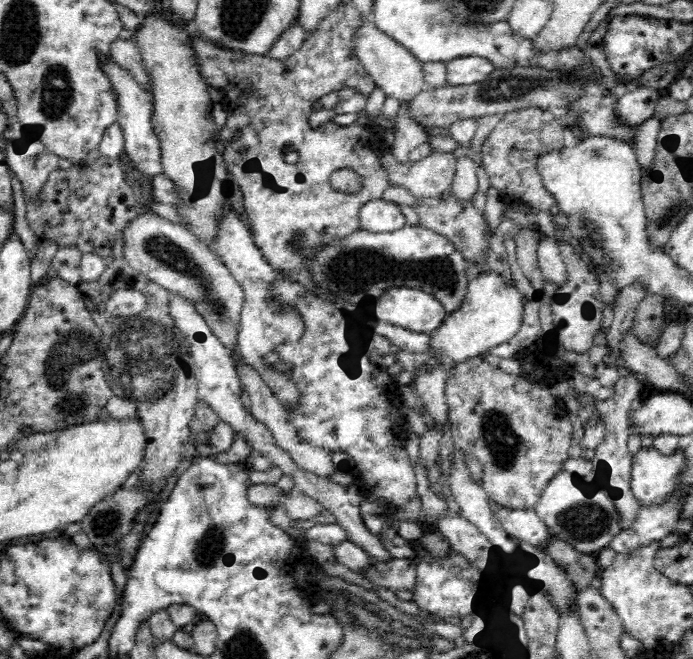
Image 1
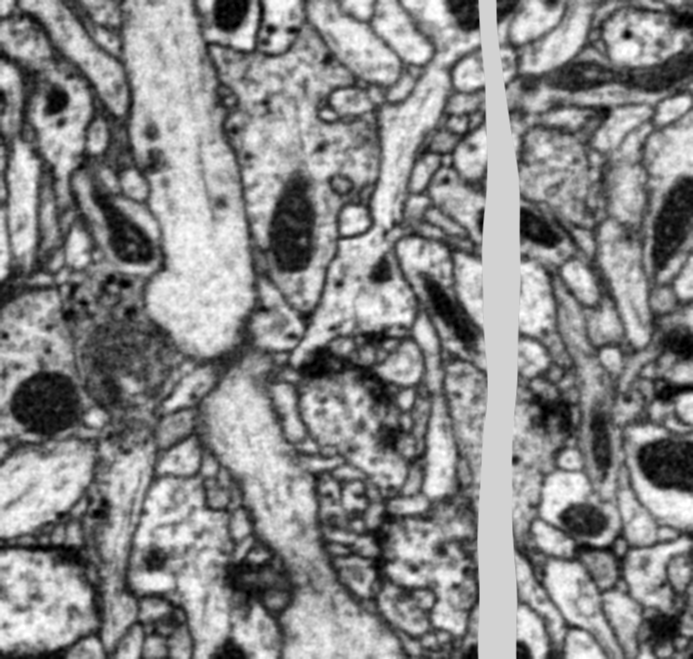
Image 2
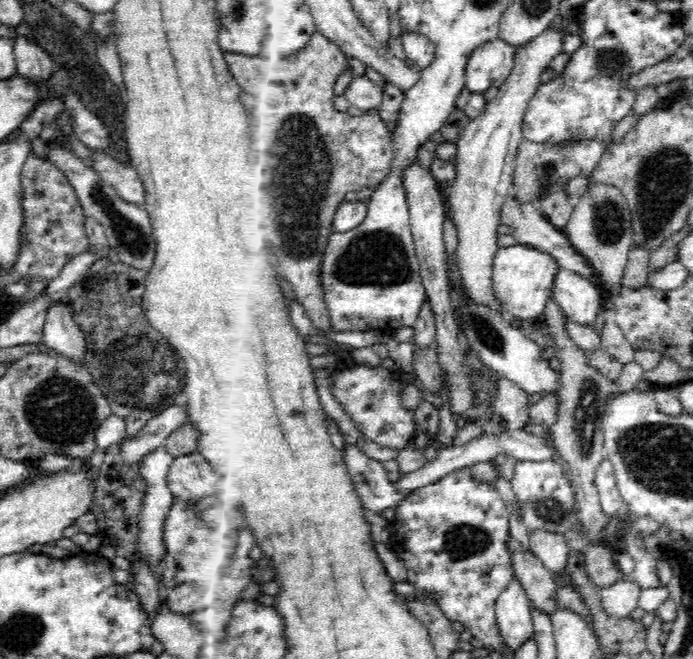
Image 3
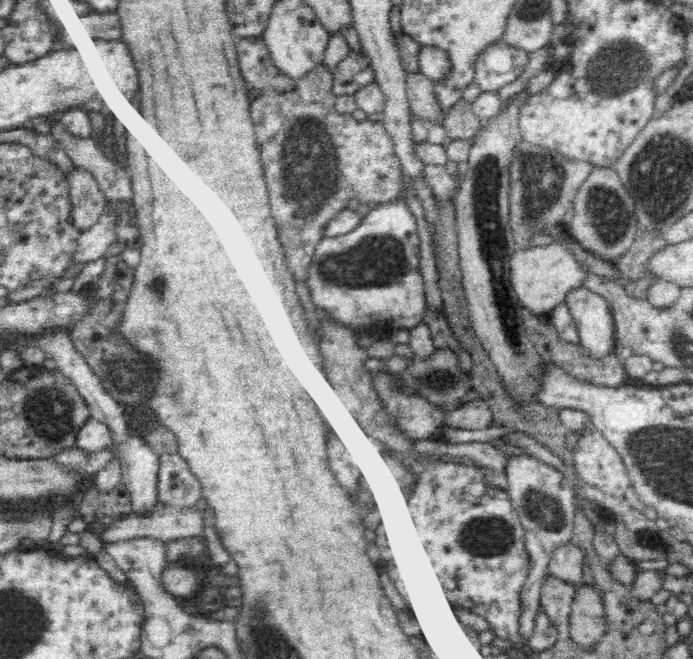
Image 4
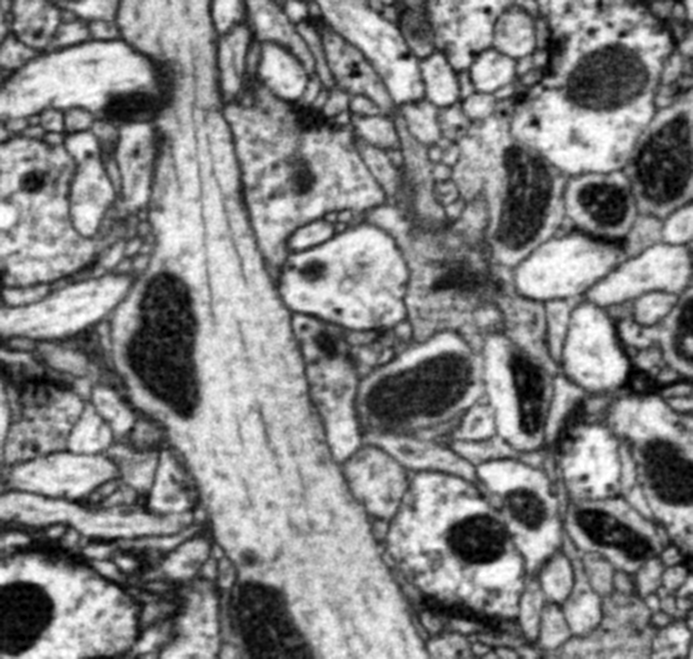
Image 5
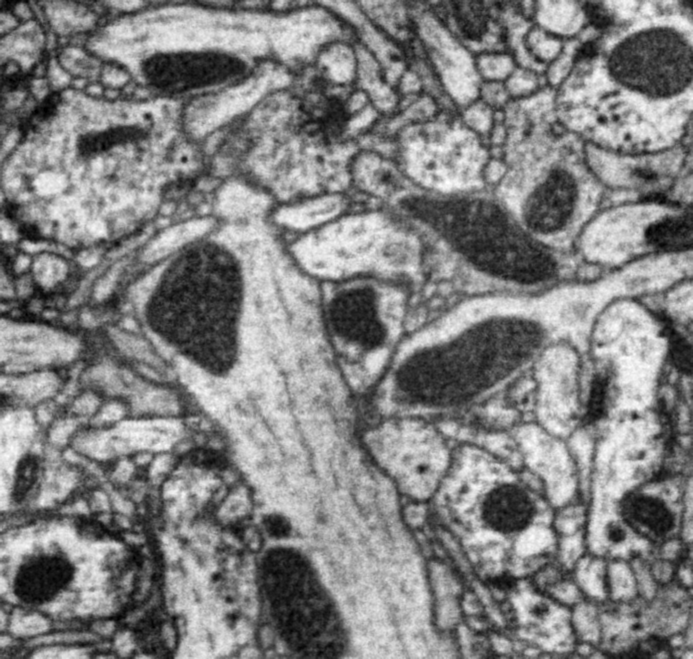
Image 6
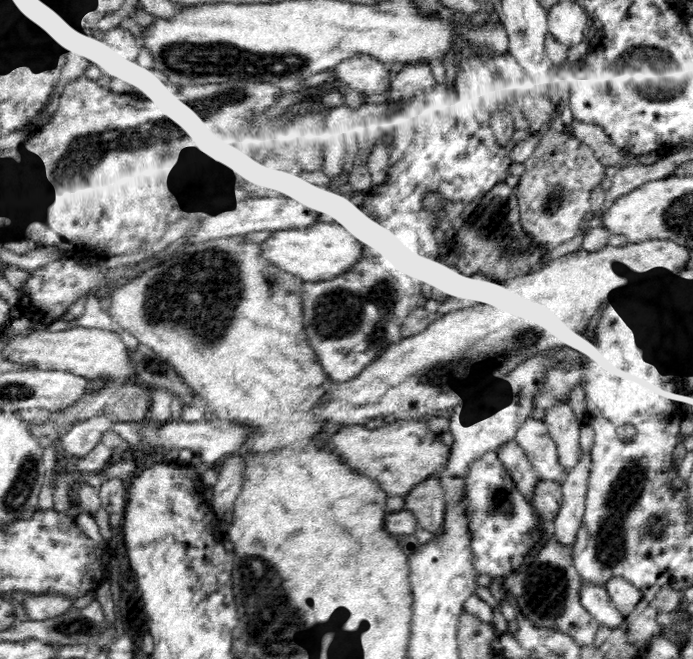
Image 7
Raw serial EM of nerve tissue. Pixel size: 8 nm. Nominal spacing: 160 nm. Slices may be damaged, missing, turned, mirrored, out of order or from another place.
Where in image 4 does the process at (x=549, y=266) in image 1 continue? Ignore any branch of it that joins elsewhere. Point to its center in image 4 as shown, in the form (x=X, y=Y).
(x=596, y=335)

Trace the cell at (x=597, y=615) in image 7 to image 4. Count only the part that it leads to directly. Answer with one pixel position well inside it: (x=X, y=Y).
(x=566, y=564)

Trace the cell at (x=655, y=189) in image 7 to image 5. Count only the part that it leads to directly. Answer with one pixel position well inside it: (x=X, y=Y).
(x=565, y=266)

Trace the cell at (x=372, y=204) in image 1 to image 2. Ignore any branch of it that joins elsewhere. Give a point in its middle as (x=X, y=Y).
(x=354, y=220)

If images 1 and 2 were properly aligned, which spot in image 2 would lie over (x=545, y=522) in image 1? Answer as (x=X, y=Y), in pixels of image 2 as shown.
(x=559, y=521)

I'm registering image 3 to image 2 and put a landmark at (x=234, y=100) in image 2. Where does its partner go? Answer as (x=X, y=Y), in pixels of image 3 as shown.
(x=245, y=107)

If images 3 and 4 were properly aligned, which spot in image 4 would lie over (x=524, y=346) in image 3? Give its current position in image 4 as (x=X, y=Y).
(x=530, y=349)

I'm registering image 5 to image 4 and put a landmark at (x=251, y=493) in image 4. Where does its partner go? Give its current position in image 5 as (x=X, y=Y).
(x=257, y=489)

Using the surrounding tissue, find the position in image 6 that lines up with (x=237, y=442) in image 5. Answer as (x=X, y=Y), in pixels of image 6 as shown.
(x=273, y=410)

